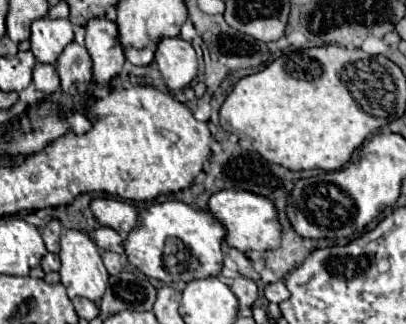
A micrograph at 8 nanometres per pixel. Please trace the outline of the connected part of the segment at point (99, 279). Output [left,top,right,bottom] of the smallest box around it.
[61,231,107,301]

